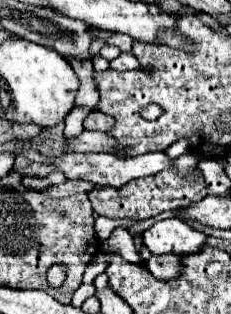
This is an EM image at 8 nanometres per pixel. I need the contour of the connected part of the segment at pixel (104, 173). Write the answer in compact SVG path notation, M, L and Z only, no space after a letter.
M25 151L23 153L29 161L35 161L35 163L53 163L67 179L85 179L85 181L91 181L95 185L111 185L111 187L121 187L137 177L147 177L147 175L155 175L167 167L195 167L195 157L185 153L177 159L169 159L165 153L145 153L145 155L137 155L137 157L117 157L117 155L111 155L111 153L67 153L67 155L61 155L61 157L55 157L55 159L47 159L45 155L37 153L37 151Z

